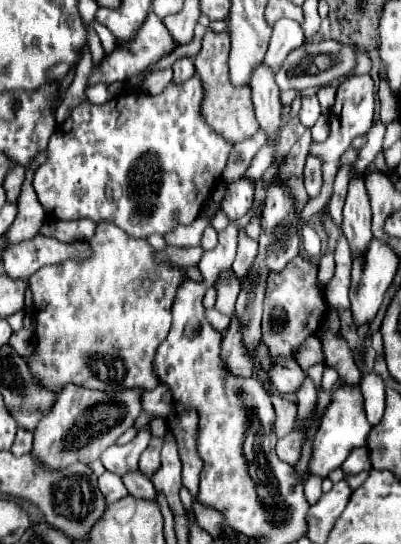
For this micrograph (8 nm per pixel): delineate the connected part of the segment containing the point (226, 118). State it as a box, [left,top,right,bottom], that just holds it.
[196,29,258,143]

